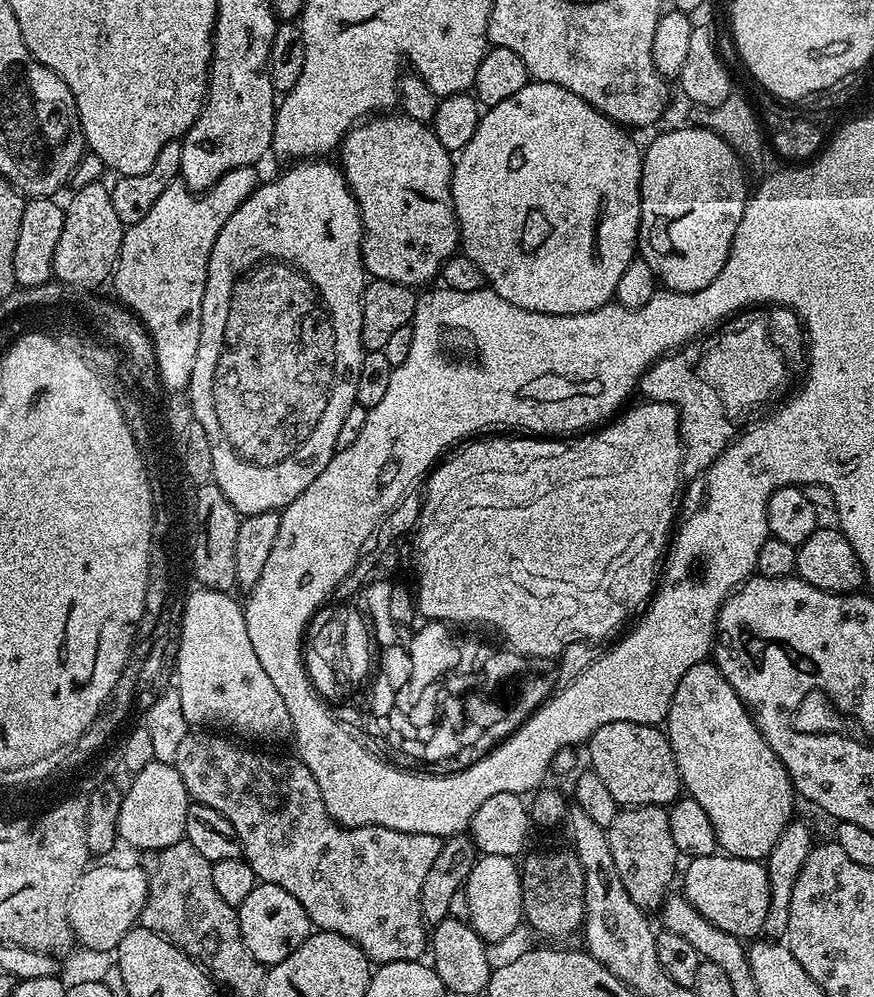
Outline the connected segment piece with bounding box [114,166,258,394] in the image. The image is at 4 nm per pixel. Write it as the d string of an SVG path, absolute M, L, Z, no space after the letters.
M242 166L222 174L214 187L202 193L191 192L182 182L166 186L150 214L142 222L134 222L124 229L120 256L116 260L114 284L116 280L115 299L132 311L144 324L152 336L154 350L157 354L159 381L169 393L180 394L187 389L194 374L194 358L198 354L200 337L200 319L202 318L202 298L206 290L208 263L214 250L214 242L226 226L230 214L250 198L252 191L258 187L257 169L253 166Z

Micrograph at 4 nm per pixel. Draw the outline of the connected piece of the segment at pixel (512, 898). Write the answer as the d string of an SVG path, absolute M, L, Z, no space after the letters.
M480 856L463 889L470 902L468 923L489 945L504 940L524 920L522 882L517 861L510 856Z

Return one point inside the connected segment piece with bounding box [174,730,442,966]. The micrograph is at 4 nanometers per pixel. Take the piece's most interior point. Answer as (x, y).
(365, 883)

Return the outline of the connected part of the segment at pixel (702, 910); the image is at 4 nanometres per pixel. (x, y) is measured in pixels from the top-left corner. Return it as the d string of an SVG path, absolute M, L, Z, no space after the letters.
M717 854L715 856L694 856L687 861L688 869L683 869L682 880L684 876L684 888L682 888L683 895L688 897L690 903L698 910L698 914L702 914L702 918L706 918L714 926L718 926L718 930L726 930L726 934L731 936L739 936L741 938L749 938L748 936L759 937L764 930L764 923L766 922L766 910L770 906L770 882L768 881L768 869L761 861L758 860L743 860L737 856L730 856L727 854Z

